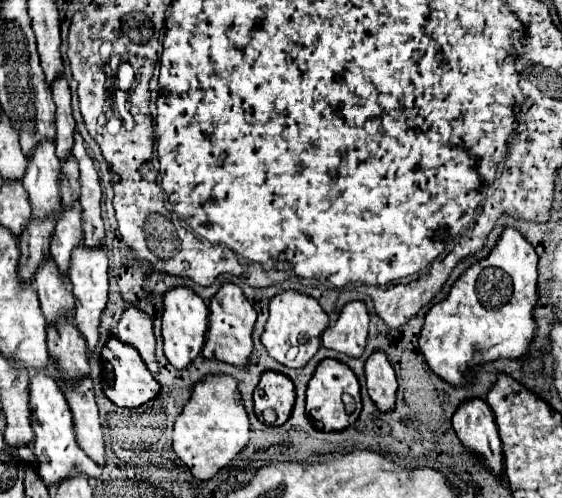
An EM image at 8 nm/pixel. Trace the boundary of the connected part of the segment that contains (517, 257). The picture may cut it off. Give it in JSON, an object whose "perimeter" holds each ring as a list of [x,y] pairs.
{"perimeter":[[[506,228],[496,248],[490,252],[490,256],[470,266],[464,272],[464,276],[456,280],[448,298],[430,308],[430,312],[426,314],[418,344],[420,344],[420,352],[424,354],[426,364],[438,378],[448,382],[450,386],[464,386],[466,382],[472,380],[472,372],[488,362],[506,360],[506,358],[524,360],[528,356],[530,344],[534,340],[534,332],[538,328],[532,316],[534,304],[538,304],[536,264],[538,264],[538,256],[532,244],[526,238],[522,238],[518,230]]]}

